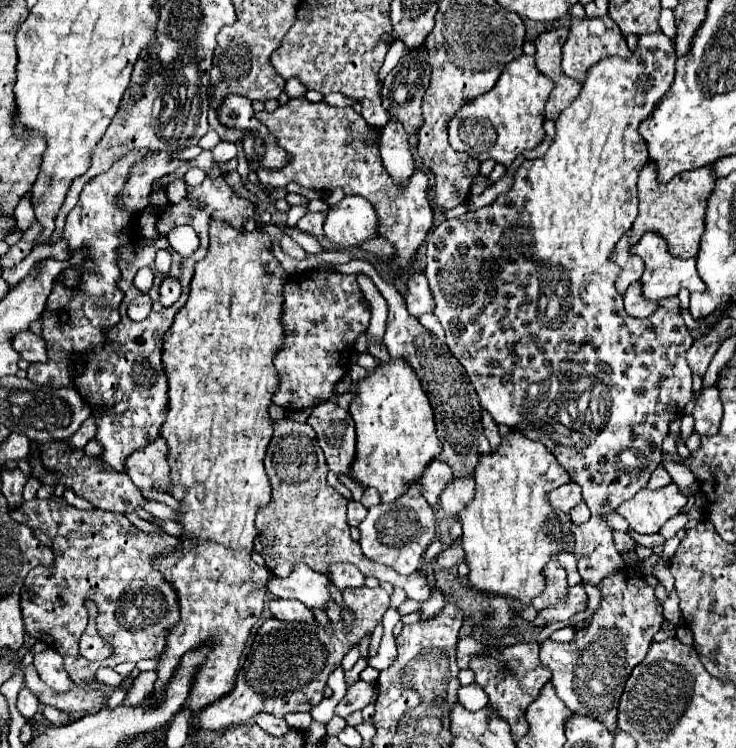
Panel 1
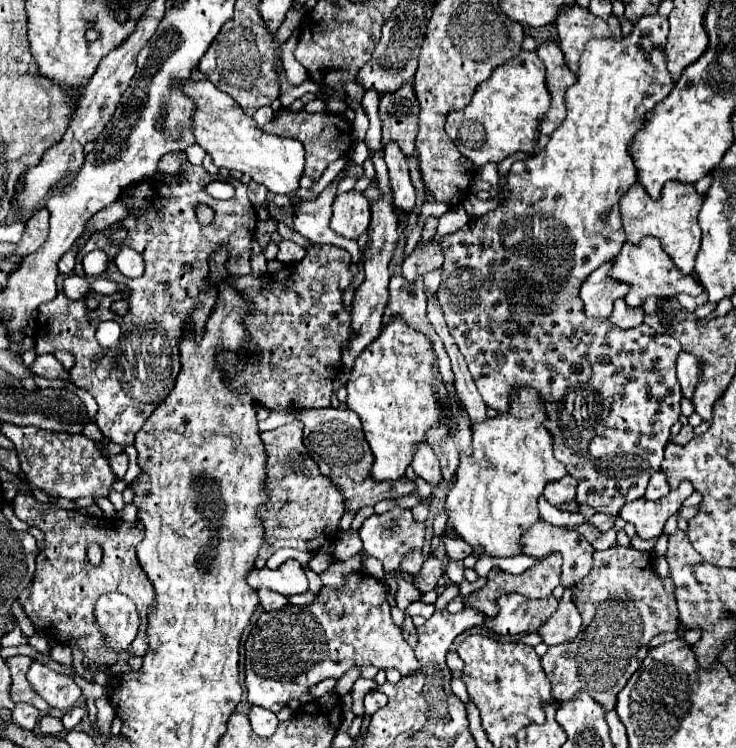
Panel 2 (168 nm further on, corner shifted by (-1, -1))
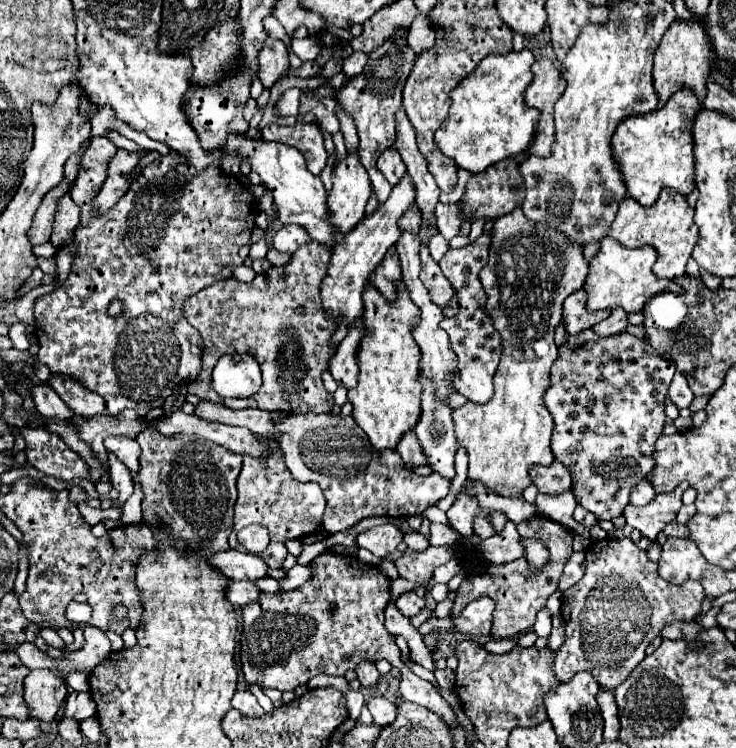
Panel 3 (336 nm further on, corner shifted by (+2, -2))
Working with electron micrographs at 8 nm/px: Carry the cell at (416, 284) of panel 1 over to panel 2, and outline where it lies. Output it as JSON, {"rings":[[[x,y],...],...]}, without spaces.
{"rings":[[[431,240],[425,246],[419,244],[413,250],[413,254],[405,258],[403,276],[405,276],[405,280],[417,280],[423,274],[433,272],[437,268],[441,268],[441,254],[437,254],[437,244],[435,244],[435,240]]]}

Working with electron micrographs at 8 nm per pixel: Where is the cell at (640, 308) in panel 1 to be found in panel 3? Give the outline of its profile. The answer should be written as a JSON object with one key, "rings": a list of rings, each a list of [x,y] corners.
{"rings":[[[612,309],[610,317],[604,319],[604,321],[600,321],[600,323],[596,323],[592,327],[592,331],[596,335],[600,335],[600,337],[612,337],[612,335],[622,333],[626,327],[628,327],[628,315],[626,315],[626,311]]]}

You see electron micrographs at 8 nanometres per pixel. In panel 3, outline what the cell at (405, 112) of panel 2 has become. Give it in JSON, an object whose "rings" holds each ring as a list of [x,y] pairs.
{"rings":[[[394,147],[390,151],[384,151],[382,157],[378,157],[376,167],[388,179],[390,185],[396,185],[406,173],[406,165],[402,163],[402,157],[398,155],[398,151]]]}

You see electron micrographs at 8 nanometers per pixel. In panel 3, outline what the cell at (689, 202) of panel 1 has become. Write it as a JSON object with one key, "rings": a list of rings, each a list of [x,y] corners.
{"rings":[[[664,189],[652,207],[642,207],[632,197],[626,197],[620,203],[616,219],[608,229],[608,237],[616,239],[624,247],[644,247],[644,245],[654,247],[658,253],[658,261],[652,273],[656,277],[674,281],[686,273],[686,261],[690,259],[694,243],[698,241],[698,231],[692,217],[694,209],[688,207],[686,197],[674,189]]]}

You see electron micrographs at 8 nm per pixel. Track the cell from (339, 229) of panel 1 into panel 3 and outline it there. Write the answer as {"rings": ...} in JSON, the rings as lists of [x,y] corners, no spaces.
{"rings":[[[348,153],[332,169],[332,191],[328,195],[330,219],[340,233],[352,231],[358,225],[370,195],[370,177],[358,159],[358,153]]]}

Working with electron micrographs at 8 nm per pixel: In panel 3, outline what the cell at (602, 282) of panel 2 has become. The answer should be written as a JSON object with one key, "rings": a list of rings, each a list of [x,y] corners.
{"rings":[[[584,289],[576,291],[574,295],[566,297],[564,301],[564,313],[562,313],[562,325],[566,329],[566,335],[578,335],[582,329],[590,329],[594,323],[606,319],[610,311],[586,311],[586,293]]]}

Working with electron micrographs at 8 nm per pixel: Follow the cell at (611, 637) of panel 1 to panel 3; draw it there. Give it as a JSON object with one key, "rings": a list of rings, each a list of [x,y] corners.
{"rings":[[[606,539],[600,547],[586,549],[586,575],[562,597],[562,619],[566,623],[566,641],[556,651],[554,671],[560,681],[570,679],[578,671],[592,671],[600,687],[616,689],[632,669],[644,659],[644,651],[660,631],[674,621],[692,621],[700,613],[700,603],[704,599],[704,587],[698,581],[686,581],[682,585],[672,585],[662,581],[646,551],[638,549],[632,539]]]}

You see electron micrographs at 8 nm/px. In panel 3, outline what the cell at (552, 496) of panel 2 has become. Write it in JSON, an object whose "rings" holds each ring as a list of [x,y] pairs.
{"rings":[[[554,459],[554,463],[548,467],[534,465],[530,469],[530,479],[540,493],[550,493],[550,495],[558,495],[572,487],[570,471],[558,459]]]}

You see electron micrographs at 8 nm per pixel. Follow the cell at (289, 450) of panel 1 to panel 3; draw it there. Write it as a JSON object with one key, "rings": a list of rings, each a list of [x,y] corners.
{"rings":[[[262,437],[262,441],[270,443],[272,455],[268,459],[244,457],[244,467],[238,477],[238,499],[234,505],[234,525],[232,525],[228,543],[232,549],[240,549],[240,543],[236,539],[238,531],[246,525],[258,523],[258,525],[266,527],[270,533],[270,543],[268,543],[266,551],[262,551],[258,555],[264,559],[264,563],[270,569],[280,569],[282,561],[288,555],[284,541],[300,539],[306,533],[314,533],[314,531],[322,529],[322,513],[326,507],[326,499],[322,495],[322,489],[316,483],[300,483],[292,477],[292,473],[288,471],[286,463],[282,459],[282,451],[280,451],[278,443],[274,443],[266,437]]]}

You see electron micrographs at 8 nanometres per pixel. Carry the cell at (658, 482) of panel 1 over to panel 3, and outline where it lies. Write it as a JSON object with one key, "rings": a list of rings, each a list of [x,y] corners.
{"rings":[[[642,481],[638,485],[634,485],[630,489],[630,505],[636,505],[636,507],[642,507],[646,503],[650,503],[654,499],[654,487],[650,487],[650,481]]]}

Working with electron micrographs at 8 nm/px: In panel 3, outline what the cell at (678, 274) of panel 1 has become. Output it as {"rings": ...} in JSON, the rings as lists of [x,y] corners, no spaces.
{"rings":[[[604,237],[600,241],[598,253],[590,261],[590,273],[584,283],[584,291],[588,295],[586,309],[598,311],[598,309],[614,309],[622,307],[628,313],[642,311],[644,303],[664,291],[670,293],[682,293],[682,289],[674,281],[658,279],[652,275],[652,265],[656,263],[656,251],[652,247],[640,247],[640,249],[626,249],[616,239]]]}

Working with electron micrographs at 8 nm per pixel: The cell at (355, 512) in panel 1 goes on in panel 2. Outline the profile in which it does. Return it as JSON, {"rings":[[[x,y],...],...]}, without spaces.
{"rings":[[[349,530],[341,534],[341,540],[337,540],[335,544],[335,558],[337,560],[347,560],[349,556],[355,556],[357,552],[361,552],[361,540],[359,540],[359,532],[357,530]]]}

